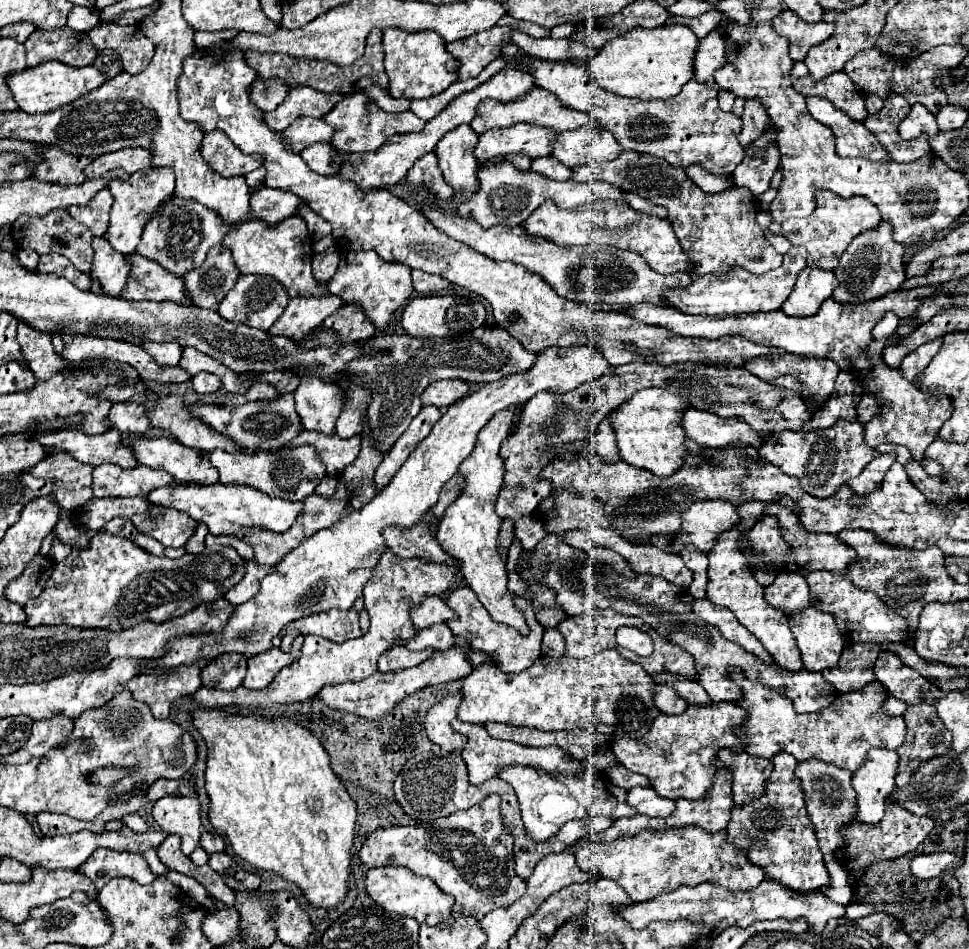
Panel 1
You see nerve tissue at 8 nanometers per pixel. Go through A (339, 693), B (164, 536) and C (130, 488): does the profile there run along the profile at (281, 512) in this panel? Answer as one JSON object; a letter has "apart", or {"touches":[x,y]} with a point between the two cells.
{"A":"apart","B":{"touches":[175,509]},"C":{"touches":[159,488]}}

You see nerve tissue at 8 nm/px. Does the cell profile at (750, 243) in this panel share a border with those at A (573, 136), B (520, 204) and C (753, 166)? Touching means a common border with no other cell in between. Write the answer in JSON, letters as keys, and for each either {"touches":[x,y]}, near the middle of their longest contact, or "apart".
{"A":{"touches":[598,162]},"B":{"touches":[599,181]},"C":{"touches":[746,188]}}

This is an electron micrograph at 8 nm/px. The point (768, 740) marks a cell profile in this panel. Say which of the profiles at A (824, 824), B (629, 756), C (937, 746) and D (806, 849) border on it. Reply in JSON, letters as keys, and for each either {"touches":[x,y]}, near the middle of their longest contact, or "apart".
{"A":{"touches":[826,762]},"B":{"touches":[736,724]},"C":{"touches":[905,733]},"D":{"touches":[786,752]}}

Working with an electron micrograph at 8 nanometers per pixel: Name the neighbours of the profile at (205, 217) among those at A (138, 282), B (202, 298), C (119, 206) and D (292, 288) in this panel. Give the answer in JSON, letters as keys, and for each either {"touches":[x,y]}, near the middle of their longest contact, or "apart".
{"A":{"touches":[159,264]},"B":{"touches":[203,260]},"C":{"touches":[142,231]},"D":{"touches":[227,233]}}

